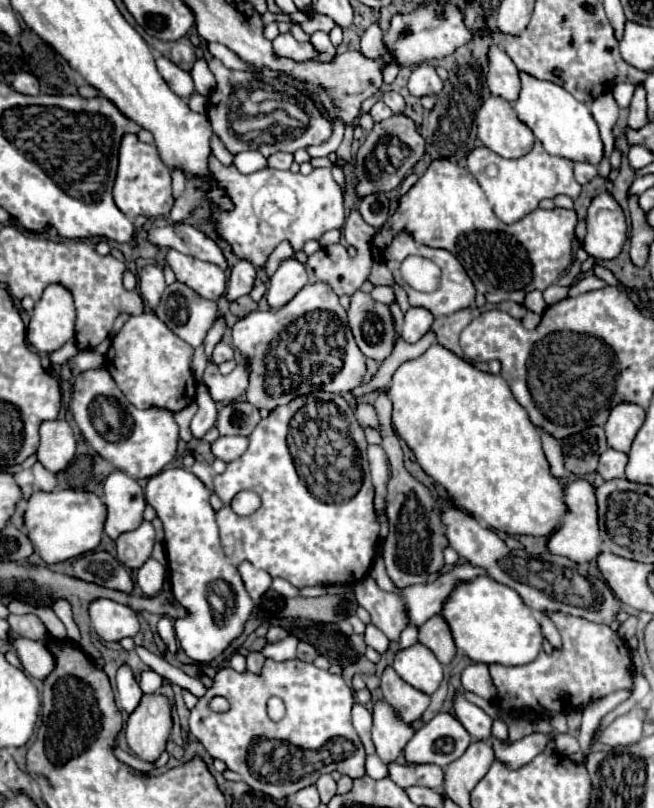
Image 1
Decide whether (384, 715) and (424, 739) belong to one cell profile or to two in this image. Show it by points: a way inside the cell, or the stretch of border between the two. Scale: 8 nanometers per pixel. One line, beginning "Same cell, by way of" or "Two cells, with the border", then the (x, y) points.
Two cells, with the border (402, 753), (404, 747), (406, 746), (406, 743), (408, 743), (408, 741), (412, 739), (412, 737), (416, 734), (416, 731)

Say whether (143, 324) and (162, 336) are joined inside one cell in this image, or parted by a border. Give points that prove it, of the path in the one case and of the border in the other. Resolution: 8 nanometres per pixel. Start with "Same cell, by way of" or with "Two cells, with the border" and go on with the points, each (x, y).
Same cell, by way of (162, 344)

